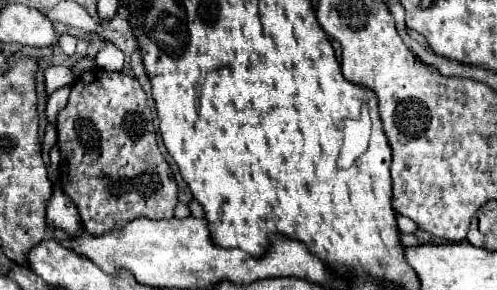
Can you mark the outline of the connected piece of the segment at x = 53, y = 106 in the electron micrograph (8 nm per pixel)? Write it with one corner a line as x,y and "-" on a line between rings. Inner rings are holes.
73,82
67,84
67,86
63,86
63,88
59,88
59,90
55,90
55,92
49,96
49,100
47,100
47,120
49,120
51,124
55,124
57,112
59,112
61,108
65,108
67,98
69,98
69,92
71,92
71,86
73,86

